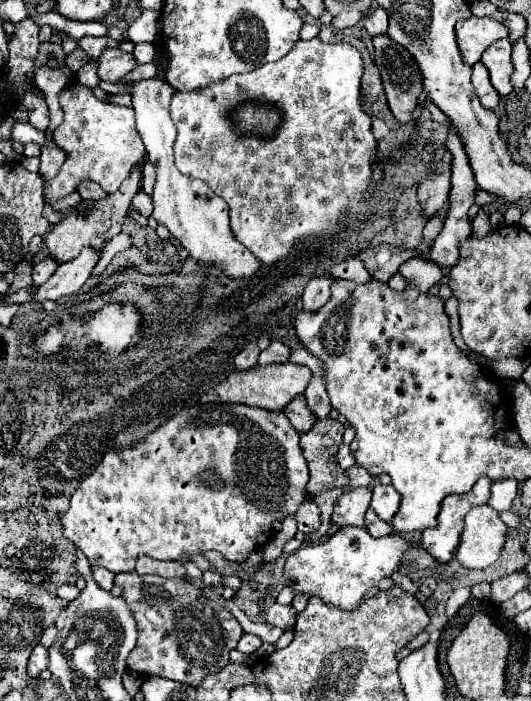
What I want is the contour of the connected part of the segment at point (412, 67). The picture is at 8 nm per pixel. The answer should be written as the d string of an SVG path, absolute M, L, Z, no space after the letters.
M380 35L380 37L372 37L374 43L374 61L382 73L382 83L384 83L384 91L386 91L386 99L388 99L388 107L394 113L394 117L400 123L408 123L412 121L412 111L418 105L418 99L422 95L422 75L420 69L416 65L416 61L412 59L412 55L398 45L396 41L392 41L388 35Z

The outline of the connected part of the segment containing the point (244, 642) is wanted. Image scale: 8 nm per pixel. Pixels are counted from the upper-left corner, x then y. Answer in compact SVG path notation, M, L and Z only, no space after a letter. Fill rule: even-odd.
M244 633L240 643L238 643L238 651L242 653L256 653L260 647L262 647L262 639L256 637L256 635L250 635L250 633Z

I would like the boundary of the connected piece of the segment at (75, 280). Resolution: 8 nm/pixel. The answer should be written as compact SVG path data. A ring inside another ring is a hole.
M84 247L76 259L60 263L56 273L36 289L36 301L44 301L44 299L56 301L64 295L78 293L78 289L86 283L92 269L96 267L98 259L100 259L98 249Z

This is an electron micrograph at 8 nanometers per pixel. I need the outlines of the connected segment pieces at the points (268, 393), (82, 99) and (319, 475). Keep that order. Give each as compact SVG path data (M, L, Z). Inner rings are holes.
M294 363L282 365L258 365L250 371L236 371L226 381L222 381L212 393L210 401L216 403L242 403L250 407L262 407L268 411L282 411L296 395L304 395L308 381L312 379L312 371L308 367L300 367Z
M76 79L62 89L60 107L64 111L64 121L54 129L52 139L60 149L64 149L68 159L60 167L58 175L44 187L46 203L54 203L56 199L72 193L82 179L96 181L104 193L112 193L112 187L120 185L122 179L128 177L128 171L132 171L134 165L140 165L146 154L134 125L134 109L96 99L92 89L80 85Z
M318 419L308 433L300 435L300 445L310 467L308 495L312 497L332 489L346 487L348 475L336 463L336 453L342 443L344 425L334 419Z

